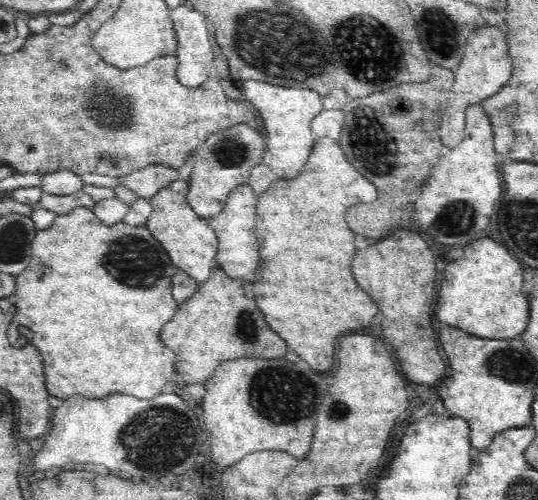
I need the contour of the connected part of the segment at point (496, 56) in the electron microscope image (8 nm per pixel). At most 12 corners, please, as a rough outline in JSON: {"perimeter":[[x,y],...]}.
{"perimeter":[[499,27],[468,36],[439,120],[449,148],[465,138],[467,108],[511,78]]}

